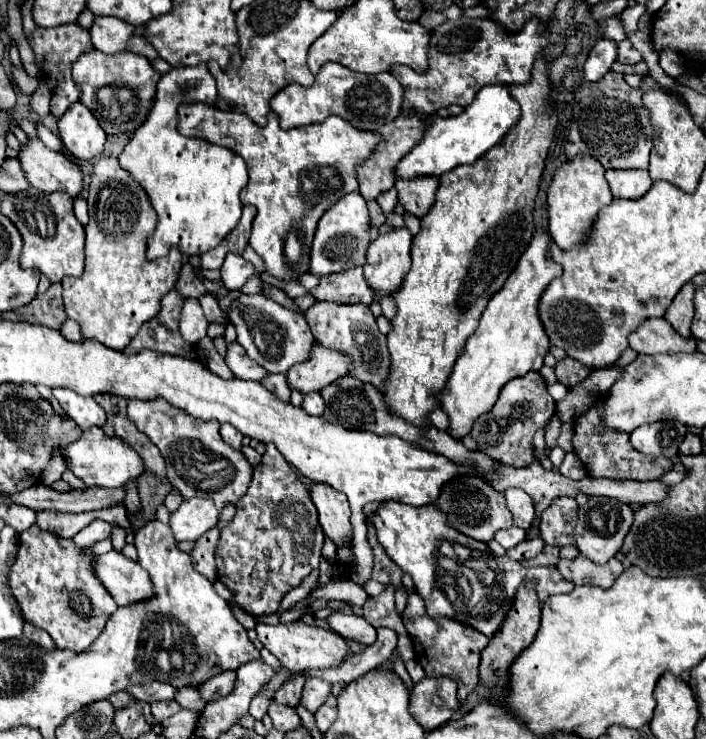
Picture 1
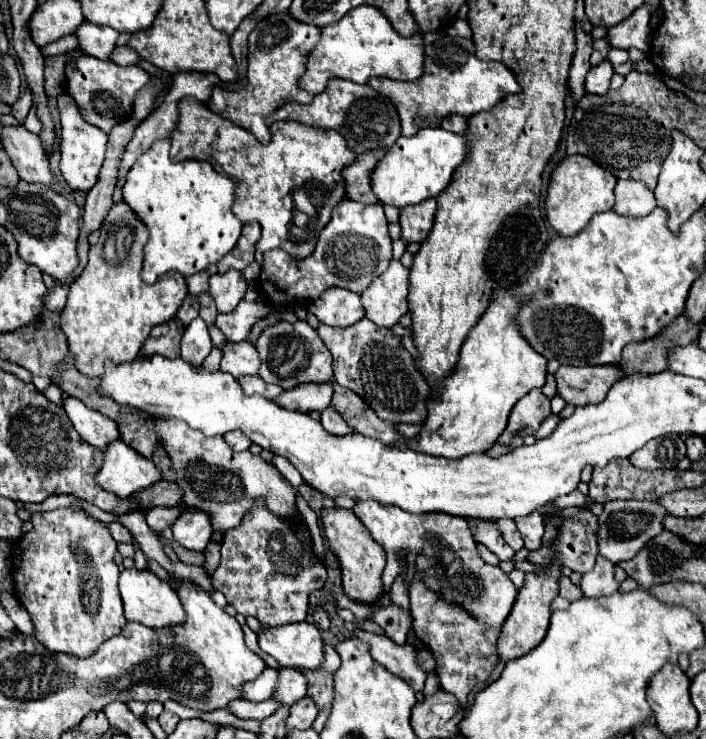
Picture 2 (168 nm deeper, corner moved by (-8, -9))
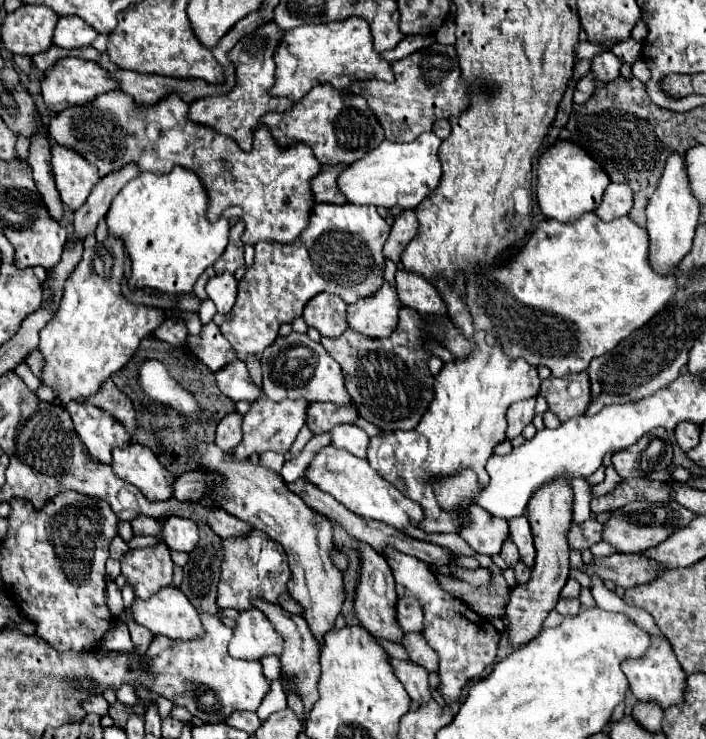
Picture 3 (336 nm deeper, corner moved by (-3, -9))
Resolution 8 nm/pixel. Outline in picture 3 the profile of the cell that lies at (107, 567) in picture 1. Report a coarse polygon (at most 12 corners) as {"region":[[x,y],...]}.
{"region":[[178,587],[134,599],[120,619],[154,635],[202,635],[194,605]]}

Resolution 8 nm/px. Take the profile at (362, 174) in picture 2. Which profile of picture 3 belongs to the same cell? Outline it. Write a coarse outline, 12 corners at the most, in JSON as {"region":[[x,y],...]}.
{"region":[[322,165],[312,179],[316,203],[344,205],[338,175],[348,165]]}

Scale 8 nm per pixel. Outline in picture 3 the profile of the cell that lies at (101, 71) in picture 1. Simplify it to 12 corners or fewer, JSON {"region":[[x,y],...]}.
{"region":[[60,59],[42,81],[52,113],[120,83],[94,61]]}

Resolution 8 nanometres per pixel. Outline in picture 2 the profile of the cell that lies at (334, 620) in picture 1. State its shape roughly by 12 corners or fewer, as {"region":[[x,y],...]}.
{"region":[[355,631],[371,645],[371,657],[387,671],[423,691],[427,673],[417,649],[385,635]]}

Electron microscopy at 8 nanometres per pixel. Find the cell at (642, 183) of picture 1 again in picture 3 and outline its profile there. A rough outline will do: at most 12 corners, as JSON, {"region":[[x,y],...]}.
{"region":[[610,183],[600,207],[602,221],[628,215],[634,193],[626,183]]}

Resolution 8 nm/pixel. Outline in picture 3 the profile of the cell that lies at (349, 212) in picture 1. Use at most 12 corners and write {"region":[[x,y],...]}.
{"region":[[316,203],[294,243],[256,243],[220,325],[238,359],[322,291],[378,291],[390,227]]}

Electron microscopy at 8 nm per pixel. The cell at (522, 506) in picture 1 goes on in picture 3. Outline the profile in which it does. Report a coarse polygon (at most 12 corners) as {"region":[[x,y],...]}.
{"region":[[522,515],[510,519],[510,539],[516,543],[522,561],[534,565],[532,531]]}

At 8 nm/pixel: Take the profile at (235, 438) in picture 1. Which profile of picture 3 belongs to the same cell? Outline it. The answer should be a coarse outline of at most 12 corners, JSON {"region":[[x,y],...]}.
{"region":[[230,413],[218,423],[214,443],[232,451],[242,439],[242,415]]}

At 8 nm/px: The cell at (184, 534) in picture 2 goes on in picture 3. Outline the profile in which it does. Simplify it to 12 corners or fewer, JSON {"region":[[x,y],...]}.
{"region":[[190,519],[164,521],[162,539],[170,549],[190,553],[198,525]]}

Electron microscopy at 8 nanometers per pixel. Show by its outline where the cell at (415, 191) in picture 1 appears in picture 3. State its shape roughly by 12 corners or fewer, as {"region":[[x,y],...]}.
{"region":[[404,209],[390,231],[384,255],[394,263],[418,233],[414,209]]}

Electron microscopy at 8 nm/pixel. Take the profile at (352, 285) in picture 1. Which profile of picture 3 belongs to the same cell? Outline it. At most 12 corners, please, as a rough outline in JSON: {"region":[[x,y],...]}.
{"region":[[330,293],[306,303],[304,321],[324,337],[346,327],[346,303]]}

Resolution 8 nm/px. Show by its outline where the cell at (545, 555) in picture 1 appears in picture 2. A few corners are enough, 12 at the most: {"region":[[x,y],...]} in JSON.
{"region":[[567,575],[559,581],[559,595],[573,603],[583,597]]}

